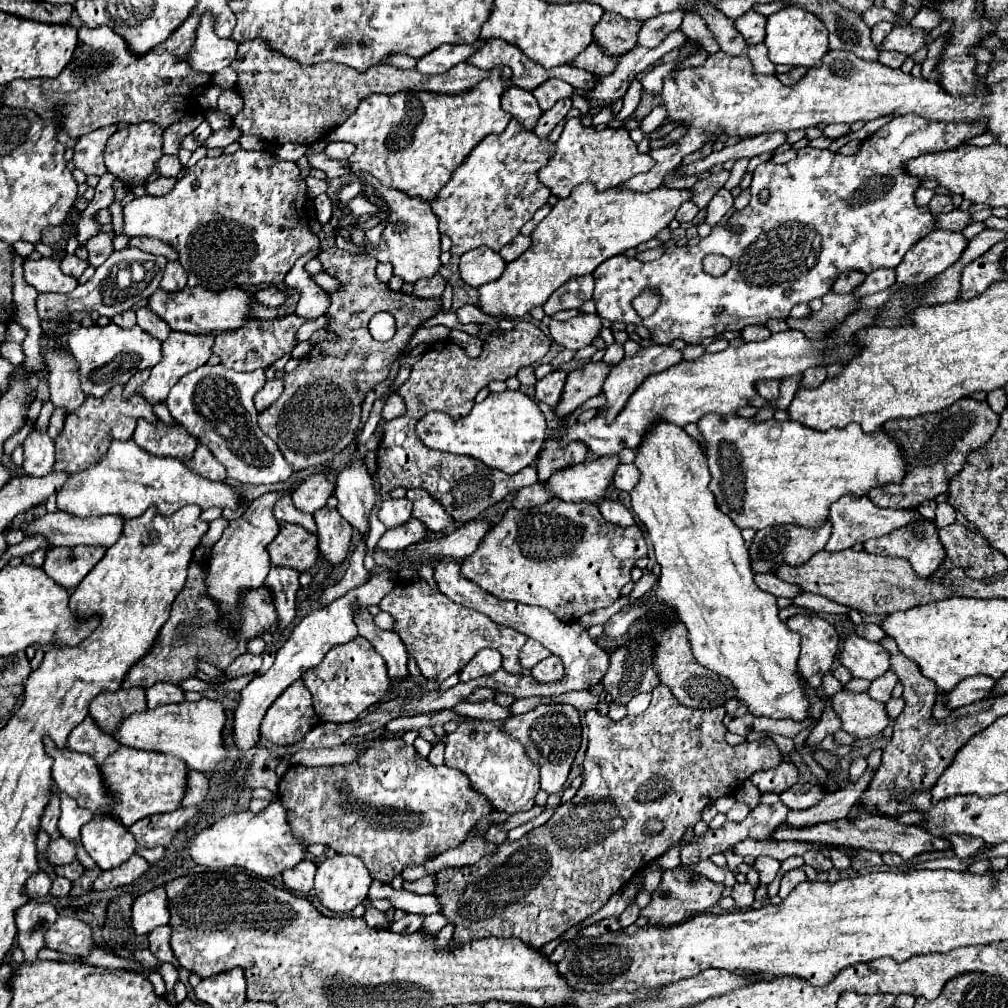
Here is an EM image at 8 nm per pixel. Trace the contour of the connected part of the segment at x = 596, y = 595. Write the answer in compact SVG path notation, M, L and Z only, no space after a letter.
M558 498L548 500L544 506L506 510L502 520L492 526L482 538L478 550L464 558L460 572L464 578L478 584L488 594L500 600L516 600L522 604L534 604L548 608L562 622L576 620L586 612L608 608L620 598L620 590L632 580L630 570L636 560L648 554L644 534L638 524L616 526L604 520L596 522L598 506L590 502L564 502Z

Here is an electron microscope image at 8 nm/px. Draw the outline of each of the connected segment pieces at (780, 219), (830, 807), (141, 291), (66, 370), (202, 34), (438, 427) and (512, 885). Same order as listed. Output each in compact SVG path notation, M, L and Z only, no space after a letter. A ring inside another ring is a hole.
M906 114L906 116L894 118L892 122L888 122L886 126L882 126L876 134L872 134L870 138L866 138L866 140L862 142L862 148L860 148L860 152L858 152L856 156L842 156L842 154L838 154L838 152L818 150L818 148L806 146L806 148L798 150L798 156L796 156L794 160L790 160L788 164L764 162L764 164L760 164L760 166L754 170L754 174L752 174L754 178L752 178L752 200L750 200L750 204L748 204L744 210L734 212L734 214L730 216L730 220L728 220L728 226L740 224L740 226L744 228L742 234L732 234L726 226L716 224L716 226L712 226L710 236L702 238L696 246L672 248L672 252L670 252L670 248L666 248L664 254L662 254L658 260L652 260L652 262L648 262L648 264L642 264L640 260L628 258L628 256L624 256L624 254L614 256L614 258L608 258L606 262L602 262L602 264L596 268L596 274L594 274L594 280L596 280L596 288L594 288L596 312L600 314L600 318L606 318L606 320L610 320L610 322L620 320L620 322L626 322L626 324L636 324L636 326L648 328L650 334L652 334L652 340L658 342L658 344L668 344L668 342L672 342L674 338L682 338L682 340L688 342L688 344L700 344L704 338L708 338L708 336L718 336L718 334L722 334L722 332L726 332L726 330L738 332L738 330L742 330L742 328L748 326L748 324L766 324L768 318L788 318L790 310L792 310L796 304L800 304L800 302L810 302L810 300L814 300L814 298L822 298L824 294L828 294L828 292L832 290L832 284L836 282L836 278L838 278L844 270L862 270L864 274L870 274L870 272L874 272L874 270L878 270L878 268L894 268L894 266L898 266L900 260L902 260L902 256L910 250L910 246L916 244L920 238L924 238L928 232L934 230L934 216L930 214L930 210L928 210L926 206L924 206L924 208L918 208L918 206L914 204L914 190L918 188L920 180L918 180L918 178L912 178L912 176L908 176L908 174L904 172L904 162L910 160L910 158L916 158L916 156L920 156L920 154L924 154L924 152L936 152L936 150L956 148L956 146L964 144L968 138L978 136L978 134L984 134L984 132L986 132L986 124L984 124L984 122L974 122L974 124L964 124L964 122L954 124L954 122L950 122L950 124L946 124L946 122L932 122L932 120L914 116L914 114ZM762 190L768 190L768 192L770 192L768 202L762 202L762 200L760 200L760 192L762 192ZM712 252L714 252L714 254L728 256L728 258L732 260L730 270L728 270L726 274L718 276L718 278L716 278L716 276L710 276L710 274L706 274L706 272L702 270L702 258L704 258L706 254L712 254ZM646 288L656 290L656 292L660 294L662 302L660 302L658 310L654 312L654 316L650 316L650 318L640 318L638 312L636 312L634 306L632 306L632 300L634 300L636 296L640 296Z
M866 770L858 782L850 782L844 788L826 794L822 802L816 804L814 808L808 808L804 812L790 812L786 818L786 826L810 826L810 824L814 826L826 820L844 818L852 808L852 804L862 796L870 780L872 780L872 772Z
M124 248L120 252L112 252L112 256L96 268L94 276L86 282L86 284L80 284L76 290L68 292L68 294L38 294L36 298L36 310L38 310L38 316L40 320L54 320L58 318L58 314L62 312L76 312L76 310L86 310L86 312L92 312L96 310L100 316L116 316L124 310L130 310L136 302L148 298L154 294L154 290L160 286L160 278L164 274L164 266L166 266L166 258L164 256L156 256L156 254L146 254L142 250L136 250L136 248ZM134 262L138 262L144 266L146 274L144 274L144 280L142 282L130 282L128 286L118 286L118 272L124 270L124 268L130 268Z
M58 350L48 354L48 368L50 368L50 402L54 408L64 408L66 414L78 410L86 394L80 390L78 370L74 358L66 350Z
M204 14L196 32L196 44L190 52L194 70L216 74L230 66L230 62L236 58L236 50L238 42L232 42L232 38L218 38L212 30L212 16Z
M504 390L474 404L472 412L462 420L452 420L444 412L430 412L418 422L416 434L428 448L468 454L490 468L516 474L524 466L530 466L542 450L546 440L546 418L536 400L532 400L528 394L520 390Z
M664 684L656 686L656 690L652 690L652 702L646 708L646 712L642 712L640 716L624 716L622 720L612 720L608 716L600 716L596 710L586 712L586 724L588 724L588 750L586 750L586 758L584 758L584 772L582 772L582 786L578 788L576 796L566 802L560 804L552 818L540 826L530 830L528 834L524 834L520 840L514 842L504 842L498 846L496 852L484 856L480 862L472 864L472 866L460 866L460 868L448 868L436 874L436 896L440 898L442 904L442 914L448 918L448 922L452 922L456 926L454 930L454 942L470 942L470 940L478 940L478 938L488 938L488 936L496 936L496 938L520 938L524 944L540 950L544 944L548 944L550 940L558 938L560 934L564 934L568 928L582 924L588 916L592 916L594 912L598 912L612 894L616 894L636 872L640 872L642 868L646 868L650 862L654 862L668 846L676 844L682 834L686 832L686 828L694 826L696 822L702 820L702 810L710 804L714 804L718 798L726 796L732 792L732 788L722 788L720 780L748 780L754 772L760 770L770 770L776 768L782 762L782 754L776 746L776 742L772 738L764 738L764 740L756 740L756 742L744 742L740 746L730 746L724 736L726 736L726 726L722 724L726 710L722 706L714 708L714 710L692 710L688 706L682 706L674 694L670 690L666 690ZM650 818L658 818L662 822L662 832L660 834L644 834L644 824Z

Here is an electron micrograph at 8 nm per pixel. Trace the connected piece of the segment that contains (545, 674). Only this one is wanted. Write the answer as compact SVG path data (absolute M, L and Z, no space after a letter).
M554 654L548 656L546 660L538 662L534 668L532 668L532 676L534 680L538 682L556 682L564 676L564 666L560 662L560 658L556 658Z

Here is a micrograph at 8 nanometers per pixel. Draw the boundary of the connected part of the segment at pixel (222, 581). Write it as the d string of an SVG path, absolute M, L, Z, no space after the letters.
M292 482L292 484L284 486L282 490L266 492L260 498L252 500L252 504L246 508L246 512L238 520L232 520L226 526L222 538L212 546L210 572L208 572L206 584L208 584L208 594L222 604L224 622L238 620L240 612L236 608L236 602L238 602L238 594L242 590L258 588L258 586L264 584L268 570L270 570L270 554L266 552L266 548L276 538L278 528L280 528L278 520L272 514L276 498L280 498L280 494L292 494L298 484L300 482Z

